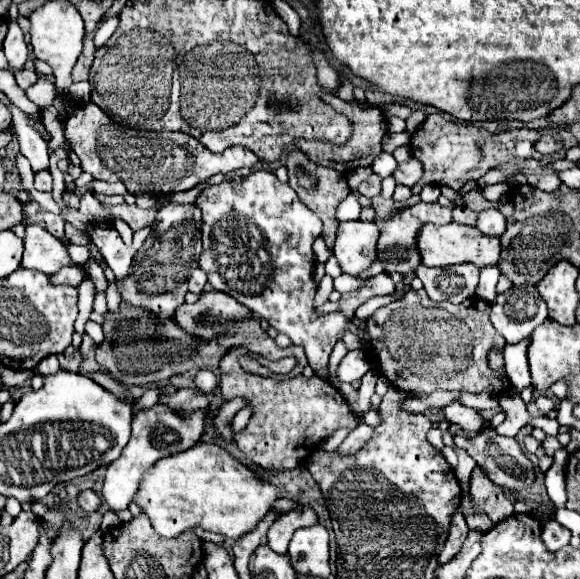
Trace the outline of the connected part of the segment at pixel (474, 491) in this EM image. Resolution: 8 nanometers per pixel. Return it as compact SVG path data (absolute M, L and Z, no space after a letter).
M474 468L470 480L470 496L474 512L484 512L494 524L514 514L512 500L506 500L504 488L496 486L480 468Z

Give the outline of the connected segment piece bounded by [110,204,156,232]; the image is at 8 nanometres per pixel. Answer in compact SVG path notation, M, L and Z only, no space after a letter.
M118 204L118 206L112 206L110 208L112 212L112 218L124 218L124 222L128 222L128 226L136 232L140 228L146 228L154 222L154 216L156 216L156 210L144 210L144 208L138 208L138 206L128 206L128 204Z

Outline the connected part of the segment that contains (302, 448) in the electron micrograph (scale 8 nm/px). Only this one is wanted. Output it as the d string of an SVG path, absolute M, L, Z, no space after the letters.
M224 356L220 362L220 390L224 400L236 396L250 398L254 416L248 426L234 434L236 446L244 456L262 470L292 470L304 462L314 446L324 442L338 428L356 428L358 418L352 414L342 394L324 378L296 376L286 380L262 378L248 374L240 368L232 356Z

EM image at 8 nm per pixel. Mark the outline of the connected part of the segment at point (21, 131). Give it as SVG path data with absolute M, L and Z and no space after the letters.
M10 104L10 112L12 112L12 128L14 128L18 142L20 142L20 152L30 160L34 172L48 170L48 146L46 146L46 142L34 130L34 126L30 124L30 120L26 118L26 114L22 110L18 110L16 106Z

